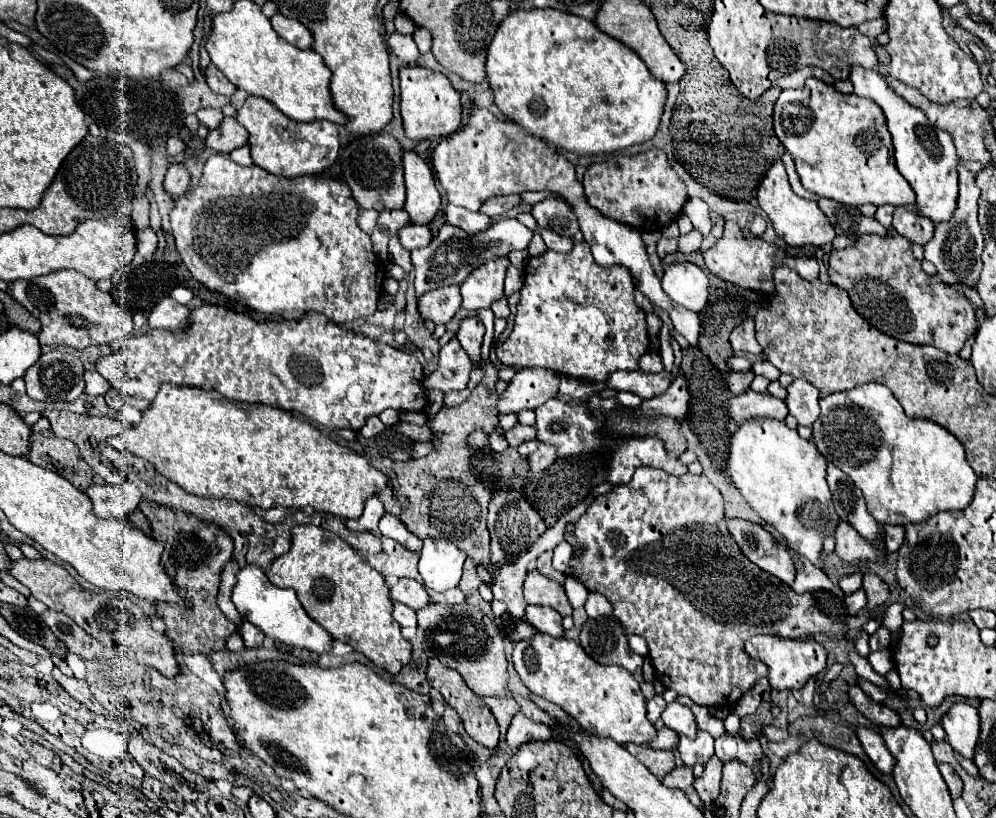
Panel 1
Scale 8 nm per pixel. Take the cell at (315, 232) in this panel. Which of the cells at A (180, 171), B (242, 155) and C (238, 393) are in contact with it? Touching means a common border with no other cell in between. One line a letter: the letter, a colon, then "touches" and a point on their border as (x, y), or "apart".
A: touches (182, 194)
B: touches (238, 163)
C: touches (326, 316)

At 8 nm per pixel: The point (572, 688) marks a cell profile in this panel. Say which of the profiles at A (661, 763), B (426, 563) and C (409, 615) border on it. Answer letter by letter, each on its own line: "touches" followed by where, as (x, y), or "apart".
A: touches (635, 743)
B: apart
C: apart

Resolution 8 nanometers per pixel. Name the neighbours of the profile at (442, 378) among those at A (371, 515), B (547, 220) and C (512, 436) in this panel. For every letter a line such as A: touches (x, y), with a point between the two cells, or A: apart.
A: apart
B: apart
C: apart

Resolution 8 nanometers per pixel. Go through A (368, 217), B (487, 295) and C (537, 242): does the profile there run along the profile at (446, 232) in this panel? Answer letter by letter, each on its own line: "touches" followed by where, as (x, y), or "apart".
A: apart
B: touches (482, 265)
C: touches (529, 240)

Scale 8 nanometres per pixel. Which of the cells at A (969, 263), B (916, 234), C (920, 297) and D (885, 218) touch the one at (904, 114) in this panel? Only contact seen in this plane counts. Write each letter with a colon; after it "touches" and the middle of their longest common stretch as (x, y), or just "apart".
A: touches (957, 199)
B: touches (923, 215)
C: apart
D: apart

